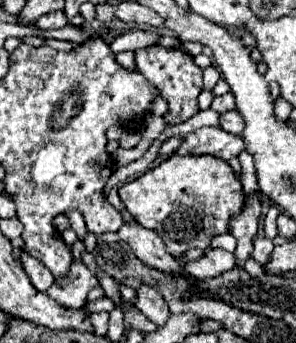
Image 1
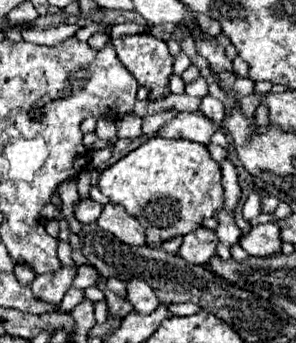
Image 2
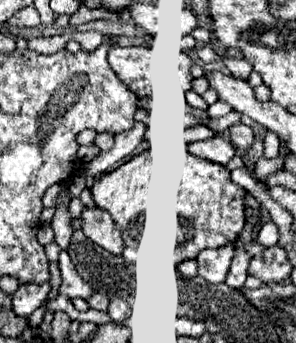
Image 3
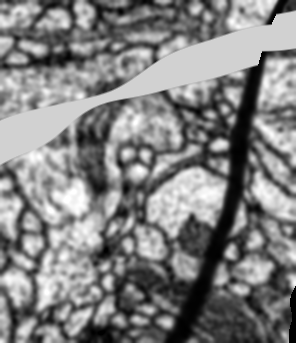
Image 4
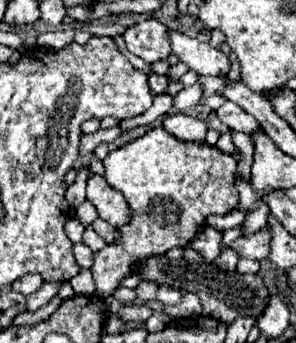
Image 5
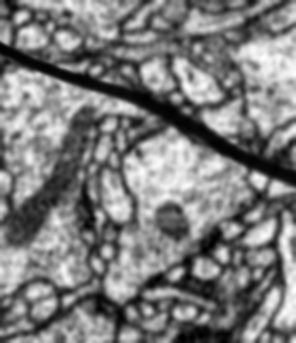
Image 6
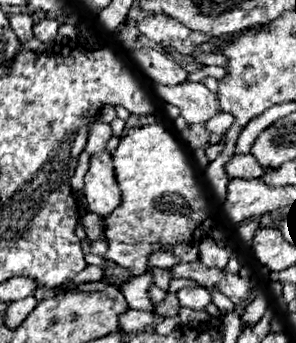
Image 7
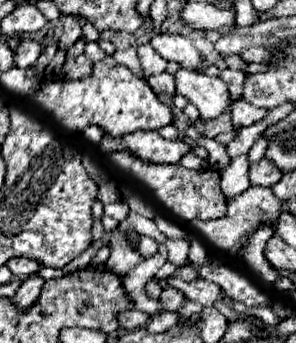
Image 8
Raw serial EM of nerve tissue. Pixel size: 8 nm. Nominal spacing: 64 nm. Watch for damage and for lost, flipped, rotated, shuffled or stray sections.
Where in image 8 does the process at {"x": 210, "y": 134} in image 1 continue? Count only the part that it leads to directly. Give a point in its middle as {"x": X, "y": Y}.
{"x": 151, "y": 147}

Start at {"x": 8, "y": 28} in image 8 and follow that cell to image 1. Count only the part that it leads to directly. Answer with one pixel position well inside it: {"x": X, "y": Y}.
{"x": 55, "y": 20}

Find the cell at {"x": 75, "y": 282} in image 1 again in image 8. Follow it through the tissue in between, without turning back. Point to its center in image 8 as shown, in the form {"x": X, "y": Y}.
{"x": 27, "y": 295}

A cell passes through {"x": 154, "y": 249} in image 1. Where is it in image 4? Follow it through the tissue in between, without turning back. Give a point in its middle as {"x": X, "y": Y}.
{"x": 150, "y": 244}

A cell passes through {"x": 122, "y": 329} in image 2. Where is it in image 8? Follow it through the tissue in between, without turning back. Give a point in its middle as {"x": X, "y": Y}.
{"x": 76, "y": 341}

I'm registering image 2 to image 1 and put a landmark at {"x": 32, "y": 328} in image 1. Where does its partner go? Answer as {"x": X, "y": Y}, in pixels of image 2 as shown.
{"x": 19, "y": 320}

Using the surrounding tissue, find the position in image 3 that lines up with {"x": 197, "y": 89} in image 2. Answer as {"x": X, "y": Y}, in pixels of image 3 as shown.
{"x": 223, "y": 109}

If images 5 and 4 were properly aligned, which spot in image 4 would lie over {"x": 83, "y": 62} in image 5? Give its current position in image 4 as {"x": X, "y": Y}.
{"x": 114, "y": 76}

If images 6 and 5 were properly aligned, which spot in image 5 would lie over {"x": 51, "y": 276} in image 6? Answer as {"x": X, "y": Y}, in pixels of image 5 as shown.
{"x": 41, "y": 272}

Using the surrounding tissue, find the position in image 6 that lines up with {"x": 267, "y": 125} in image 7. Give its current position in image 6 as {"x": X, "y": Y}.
{"x": 294, "y": 133}

